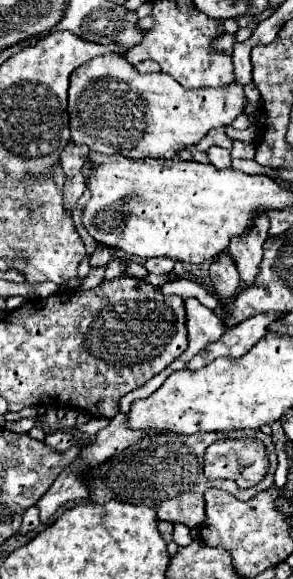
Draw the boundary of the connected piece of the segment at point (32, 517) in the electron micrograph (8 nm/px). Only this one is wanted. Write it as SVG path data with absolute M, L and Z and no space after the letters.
M33 506L33 508L29 508L29 510L25 512L19 534L29 534L29 532L33 532L37 526L39 526L39 514L37 514L37 508Z

